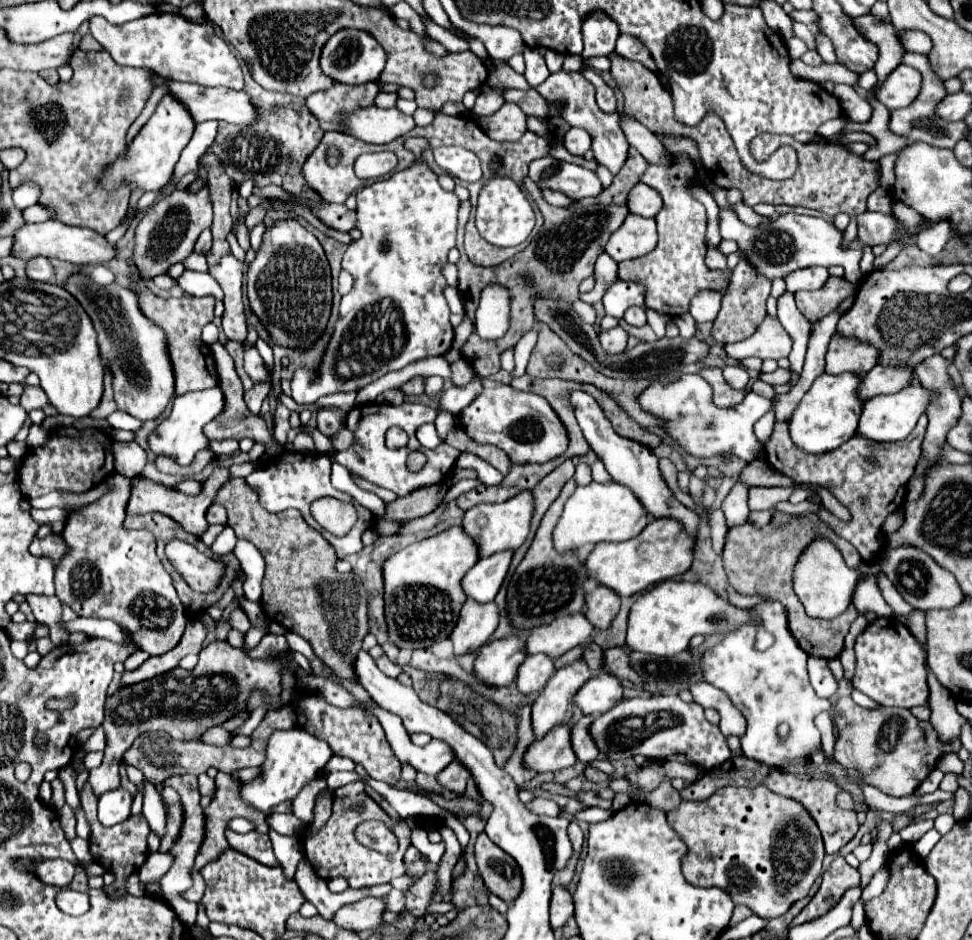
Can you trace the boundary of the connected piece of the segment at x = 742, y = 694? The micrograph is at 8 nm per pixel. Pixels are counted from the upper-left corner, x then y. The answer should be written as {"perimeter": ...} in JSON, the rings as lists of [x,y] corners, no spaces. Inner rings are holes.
{"perimeter":[[[768,599],[748,609],[750,619],[742,623],[736,631],[728,633],[718,645],[706,651],[700,659],[700,669],[704,681],[722,689],[736,709],[746,717],[748,729],[740,737],[744,757],[758,763],[780,767],[794,759],[810,759],[814,753],[822,751],[820,731],[814,725],[814,717],[822,711],[830,711],[830,701],[816,695],[810,685],[806,661],[808,653],[800,649],[798,641],[788,629],[788,611],[780,601]],[[756,625],[760,625],[774,635],[774,645],[766,651],[756,649]],[[786,723],[790,727],[786,737],[778,735],[778,727]]]}

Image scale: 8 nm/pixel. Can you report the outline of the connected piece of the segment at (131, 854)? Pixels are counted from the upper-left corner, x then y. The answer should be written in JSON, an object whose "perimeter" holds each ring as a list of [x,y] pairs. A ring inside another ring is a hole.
{"perimeter":[[[84,785],[82,793],[80,793],[80,799],[82,799],[82,805],[84,805],[84,811],[92,823],[92,835],[90,835],[90,855],[92,855],[92,861],[102,865],[106,871],[110,871],[116,879],[114,879],[114,885],[106,885],[104,887],[104,893],[108,897],[120,897],[120,895],[128,895],[126,893],[126,879],[136,873],[142,863],[146,861],[148,857],[148,847],[146,847],[146,837],[148,837],[148,823],[144,819],[143,815],[130,816],[124,823],[120,825],[114,825],[114,827],[102,827],[96,819],[96,797],[92,795],[92,791],[88,789],[88,785]]]}

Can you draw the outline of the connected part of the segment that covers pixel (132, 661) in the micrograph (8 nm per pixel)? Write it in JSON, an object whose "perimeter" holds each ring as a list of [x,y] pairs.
{"perimeter":[[[139,649],[124,661],[124,668],[126,671],[133,671],[150,657],[150,654]]]}

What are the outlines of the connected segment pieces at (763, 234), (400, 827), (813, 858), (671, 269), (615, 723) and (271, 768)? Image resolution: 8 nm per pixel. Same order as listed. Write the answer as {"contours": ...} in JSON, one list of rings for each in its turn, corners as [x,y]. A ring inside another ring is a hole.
{"contours":[[[[726,207],[720,209],[720,235],[722,239],[734,239],[738,241],[740,249],[748,253],[748,259],[758,265],[760,273],[768,275],[768,279],[774,277],[786,277],[788,273],[812,265],[832,267],[842,265],[846,269],[846,279],[852,283],[860,283],[862,273],[858,271],[858,263],[862,259],[862,249],[858,247],[844,247],[844,233],[834,227],[832,221],[826,221],[824,217],[808,217],[808,215],[796,215],[796,213],[784,213],[776,219],[772,219],[766,225],[760,227],[748,227],[744,225],[734,209]]],[[[352,781],[340,789],[334,791],[334,809],[332,815],[328,819],[328,823],[324,825],[324,833],[318,833],[316,837],[308,837],[310,845],[306,843],[306,851],[304,855],[308,857],[308,861],[312,863],[314,871],[322,877],[322,879],[332,879],[332,877],[344,877],[348,881],[350,887],[360,889],[360,887],[372,887],[372,885],[382,885],[382,883],[390,883],[390,879],[400,877],[406,873],[406,865],[402,861],[406,849],[410,847],[410,829],[406,823],[396,823],[392,821],[366,793],[364,793],[364,783],[362,781]],[[360,803],[362,811],[354,811],[352,805]],[[366,819],[378,819],[382,821],[396,837],[398,837],[398,851],[394,855],[382,855],[378,851],[372,851],[364,845],[360,845],[354,839],[354,829],[360,821]]],[[[724,787],[704,801],[682,801],[678,809],[668,813],[668,823],[676,833],[680,833],[680,839],[688,847],[686,855],[682,857],[684,877],[698,887],[724,889],[736,905],[750,907],[752,913],[756,913],[762,919],[774,919],[784,915],[792,907],[792,903],[808,895],[810,887],[822,871],[824,843],[808,811],[802,805],[796,805],[796,801],[780,797],[764,787]]],[[[674,155],[664,165],[650,165],[642,177],[642,183],[654,187],[662,199],[664,207],[662,213],[656,215],[658,225],[658,245],[652,253],[632,259],[630,263],[620,263],[618,275],[624,281],[634,281],[644,285],[646,307],[660,311],[670,317],[680,317],[688,313],[690,301],[696,293],[704,289],[720,291],[726,289],[730,283],[732,271],[724,269],[708,269],[706,259],[706,211],[704,205],[692,199],[690,187],[696,185],[696,171],[690,161],[678,161]]],[[[676,695],[622,699],[590,723],[590,735],[600,755],[604,755],[602,759],[610,761],[626,761],[644,755],[648,759],[680,761],[684,765],[714,769],[730,759],[726,737],[704,717],[704,707],[700,703],[686,703]]],[[[292,727],[288,731],[274,731],[268,741],[266,759],[260,765],[258,777],[240,785],[240,797],[244,803],[262,811],[266,817],[270,817],[274,807],[278,807],[284,801],[292,801],[302,791],[304,785],[314,781],[330,757],[332,757],[332,751],[328,743],[308,735],[308,731],[300,727]]]]}

